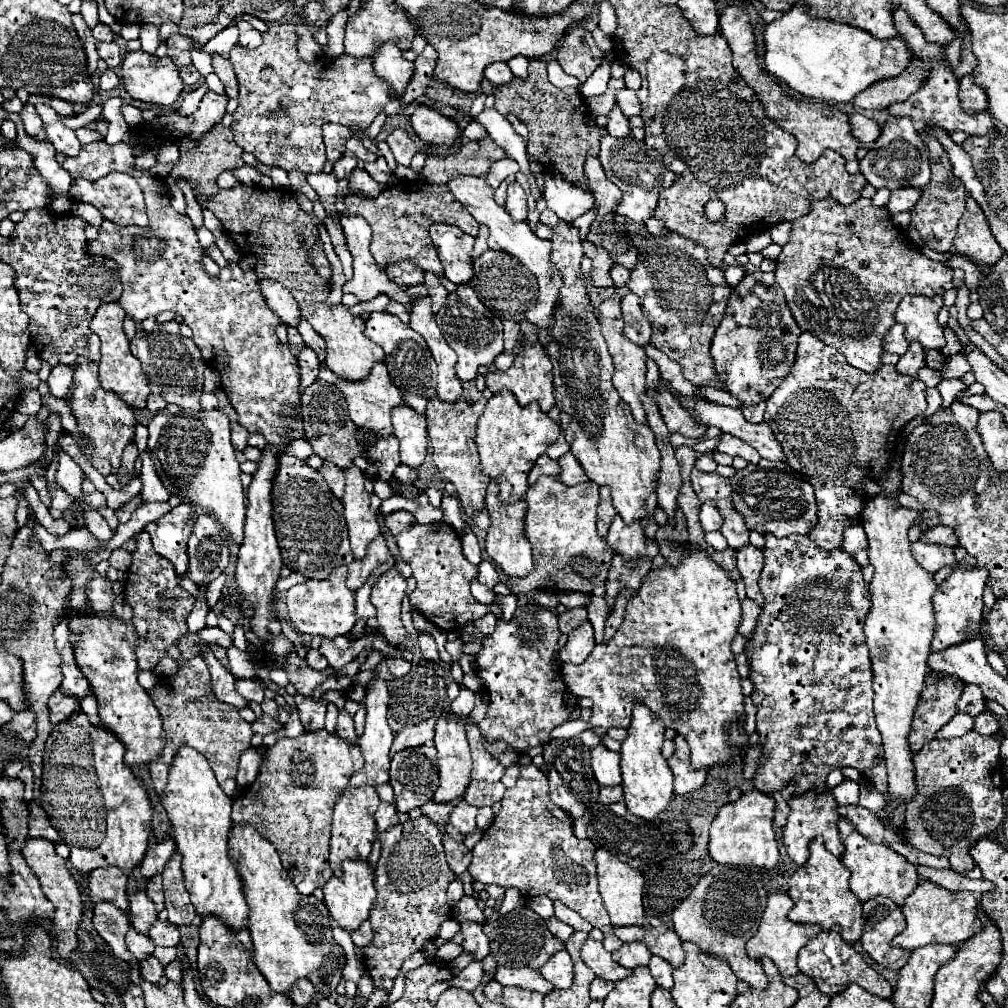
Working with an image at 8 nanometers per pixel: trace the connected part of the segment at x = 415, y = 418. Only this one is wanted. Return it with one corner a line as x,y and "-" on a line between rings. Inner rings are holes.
402,404
392,410
392,426
394,436
400,440
402,464
418,468
424,462
428,450
426,418
408,404

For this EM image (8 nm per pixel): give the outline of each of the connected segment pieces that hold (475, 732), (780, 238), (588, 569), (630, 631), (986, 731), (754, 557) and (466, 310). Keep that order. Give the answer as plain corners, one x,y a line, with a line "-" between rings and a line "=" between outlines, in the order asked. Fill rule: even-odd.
466,720
466,732
468,732
468,744
470,744
473,761
472,780
484,780
484,782
498,782
504,776
504,766
484,748
482,744
482,732
476,728
476,724
=
780,222
780,224
774,224
774,228
770,228
772,240
780,246
786,246
790,242
790,232
792,232
792,222
=
540,476
536,484
528,488
524,500
528,502
524,530
528,542
532,544
534,570
524,578
508,578
508,588
514,594
526,594
534,590
554,594
592,594
596,586
602,586
606,582
614,550
596,532
598,484
586,482
578,486
566,486
558,476
=
688,548
684,550
682,554
682,560
678,566
672,566
672,564
664,564
662,568
656,568
656,570
650,570
644,580
642,580
642,586
636,590
636,594
626,602
626,610
624,610
624,622
622,626
618,628
618,632
614,634
614,638
610,640
610,644
600,644
592,650
592,654
586,658
586,662
574,666
574,664
564,664
562,668
562,680
566,684
566,688
576,694
578,698
586,696
586,698
592,698
594,702
594,708
592,708
592,718
590,718
590,728
596,728
596,726
602,726
602,728
628,728
630,726
630,720
632,720
632,706
636,702
642,702
646,704
658,718
664,720
666,728
674,728
678,734
682,734
688,744
690,744
690,750
692,750
692,768
712,768
712,766
722,766
724,762
730,760
732,754
742,754
742,748
738,746
738,742
746,742
748,736
742,732
742,714
744,714
744,696
742,696
742,688
740,688
740,674
738,674
738,668
736,668
736,662
734,662
734,654
730,650
730,644
734,640
734,636
738,634
738,624
740,624
740,600
736,596
736,588
734,588
734,582
726,576
726,572
704,552
704,550
694,550
690,552
-
730,724
734,728
734,736
728,736
724,732
724,726
=
982,712
982,714
978,714
976,718
974,718
974,730
978,732
978,734
982,734
982,736
990,736
990,734
994,734
996,730
998,730
1000,726
998,726
998,720
996,720
996,716
992,714
992,712
=
746,544
742,548
736,550
736,556
738,556
738,572
746,584
746,594
748,598
752,598
754,602
758,602
760,606
764,604
764,596
760,594
760,588
758,588
758,576
762,572
762,550
754,548
752,544
=
462,284
452,294
448,294
446,304
436,314
436,324
442,330
448,346
458,354
456,376
460,380
474,380
478,368
488,366
504,350
502,322
482,304
468,284

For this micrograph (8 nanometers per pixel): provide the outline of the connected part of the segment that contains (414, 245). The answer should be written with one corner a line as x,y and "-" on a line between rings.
420,180
414,182
398,182
388,186
378,198
366,198
358,194
346,196
346,214
360,214
372,228
372,254
376,254
376,262
384,268
394,260
412,260
422,270
432,270
436,276
444,276
442,264
432,246
428,226
434,222
454,224
470,236
478,234
478,222
472,214
454,200
452,192
446,186
426,184

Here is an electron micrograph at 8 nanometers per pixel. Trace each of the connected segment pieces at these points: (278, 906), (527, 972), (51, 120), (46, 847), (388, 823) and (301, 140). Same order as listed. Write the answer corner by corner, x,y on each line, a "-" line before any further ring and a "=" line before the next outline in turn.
232,824
228,838
230,860
234,860
242,878
244,898
250,908
248,930
254,946
254,962
274,992
288,994
296,980
306,978
314,970
324,970
324,962
332,950
328,908
322,900
302,896
296,890
290,876
282,868
276,848
250,824
=
500,966
498,972
496,972
496,980
502,986
518,986
518,988
536,990
536,992
542,992
542,994
548,994
554,988
554,984
544,980
542,974
538,970
532,970
532,968
506,968
506,966
=
40,104
40,118
44,122
46,138
50,140
50,144
54,144
56,152
62,152
68,156
78,156
80,142
78,142
74,130
70,130
68,126
62,124
62,118
54,112
54,108
=
26,838
26,842
22,844
22,856
24,856
26,864
34,870
34,874
40,878
40,884
42,884
46,898
54,904
52,922
54,922
56,940
58,940
56,950
62,958
68,958
70,952
74,952
74,948
76,948
76,930
82,920
82,900
80,900
78,886
66,868
66,860
56,856
54,842
46,840
46,838
=
380,802
376,814
374,814
374,820
376,820
376,828
382,832
386,828
392,828
394,824
398,824
398,812
396,812
396,806
394,804
388,804
388,802
=
294,24
270,26
258,48
248,50
236,46
230,52
230,60
240,86
240,104
230,126
234,142
242,150
252,152
262,164
282,170
300,170
306,174
322,172
326,164
322,126
336,122
368,128
390,100
390,86
374,76
370,58
342,54
340,58
322,56
314,62
300,60

